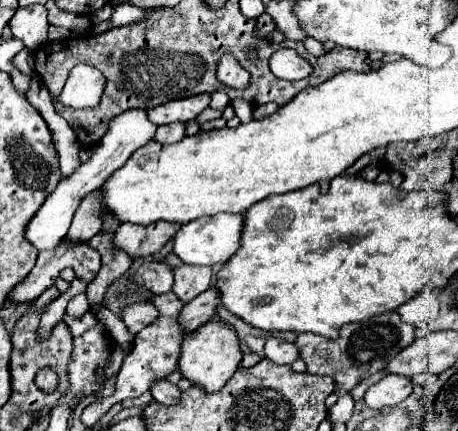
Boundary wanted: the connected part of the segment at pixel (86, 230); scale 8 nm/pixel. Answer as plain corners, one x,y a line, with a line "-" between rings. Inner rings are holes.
92,191
92,195
82,199
78,211
74,213
70,231
66,235
68,243
88,241
102,229
102,217
96,217
96,211
100,209
100,199
102,199
100,191

